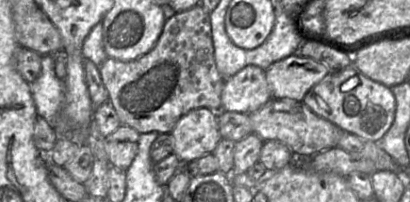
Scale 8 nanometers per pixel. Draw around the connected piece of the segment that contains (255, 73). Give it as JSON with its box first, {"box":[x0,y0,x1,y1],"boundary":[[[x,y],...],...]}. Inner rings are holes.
{"box":[221,65,271,114],"boundary":[[[247,65],[224,80],[221,108],[249,114],[271,99],[265,70],[255,65]]]}

